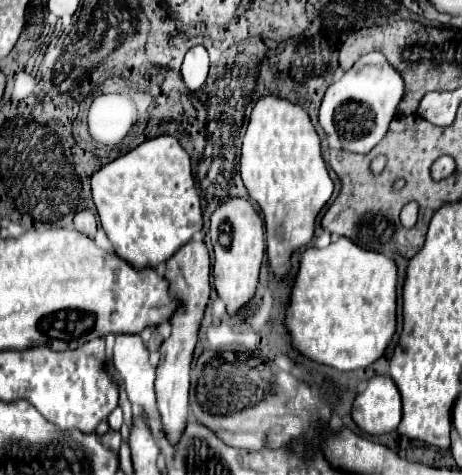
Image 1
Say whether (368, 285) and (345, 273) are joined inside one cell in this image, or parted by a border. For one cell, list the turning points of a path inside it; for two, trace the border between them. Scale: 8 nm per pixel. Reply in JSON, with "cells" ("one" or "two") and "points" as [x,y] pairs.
{"cells":"one","points":[[358,272]]}

